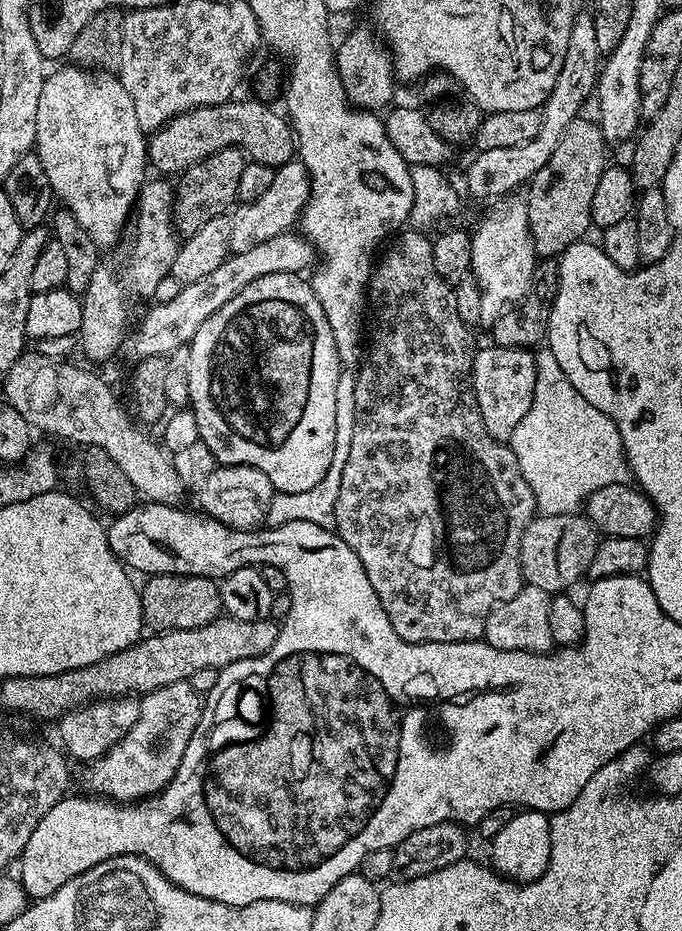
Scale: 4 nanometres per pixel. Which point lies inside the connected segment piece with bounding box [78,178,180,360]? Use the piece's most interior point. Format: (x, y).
(148, 256)

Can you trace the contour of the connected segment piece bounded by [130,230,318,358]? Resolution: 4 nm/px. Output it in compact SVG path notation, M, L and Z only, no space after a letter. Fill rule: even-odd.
M289 230L274 238L266 238L266 242L258 242L258 246L254 246L251 250L232 252L224 259L222 266L218 266L211 274L206 274L206 278L198 278L198 282L190 282L180 287L178 295L171 302L153 303L152 309L141 318L136 333L134 333L135 328L131 333L130 344L132 340L133 357L162 356L166 358L174 350L187 348L191 344L194 334L198 334L198 326L202 326L202 322L206 322L206 318L210 318L210 314L214 314L219 308L226 306L226 302L230 302L230 298L234 298L234 294L246 290L246 286L250 286L250 282L254 282L258 278L266 278L266 274L307 273L317 263L318 253L309 240L300 234L295 236L294 233L295 231Z

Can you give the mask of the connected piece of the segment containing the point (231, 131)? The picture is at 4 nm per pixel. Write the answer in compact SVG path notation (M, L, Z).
M234 98L214 106L196 107L168 120L148 140L149 165L164 176L181 175L186 169L212 156L218 150L239 148L253 162L278 168L295 155L295 137L287 119L267 104L251 98Z

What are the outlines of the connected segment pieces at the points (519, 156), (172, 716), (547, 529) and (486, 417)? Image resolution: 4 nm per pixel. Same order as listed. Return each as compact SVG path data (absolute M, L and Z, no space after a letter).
M588 10L577 11L570 30L570 43L566 45L566 58L562 58L562 70L558 70L552 95L542 108L544 121L538 134L534 134L530 142L522 142L522 146L477 151L476 157L468 164L468 173L464 176L469 194L476 200L495 202L515 193L512 192L515 188L523 189L532 181L538 170L542 170L542 166L550 162L550 154L554 154L566 126L570 126L570 122L574 122L574 118L585 111L584 103L593 99L601 67L602 54L598 50L598 41L594 38L592 13Z
M189 681L174 682L174 686L162 686L162 690L147 693L140 700L138 722L106 755L87 765L84 784L89 793L117 802L146 800L163 792L174 778L186 746L200 721L202 696L191 687Z
M571 514L562 516L537 515L526 526L520 543L520 569L524 575L525 584L538 586L538 590L546 590L550 594L567 593L580 579L585 579L590 562L598 550L601 533L589 522L587 515Z
M487 346L472 357L472 390L486 426L486 434L508 442L534 399L536 352L527 348Z

